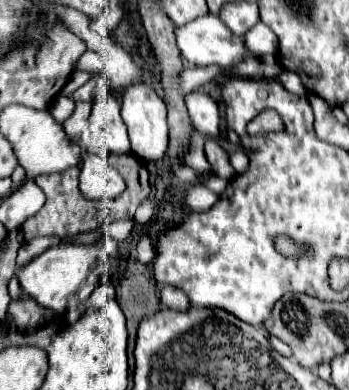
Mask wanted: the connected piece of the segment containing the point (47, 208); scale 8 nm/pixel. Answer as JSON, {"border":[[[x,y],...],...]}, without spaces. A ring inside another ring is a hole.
{"border":[[[133,153],[121,155],[121,177],[125,179],[127,189],[123,191],[123,195],[119,197],[119,201],[85,201],[79,193],[79,167],[71,167],[67,171],[61,173],[51,173],[51,175],[41,175],[35,179],[35,183],[43,189],[47,201],[41,207],[41,211],[33,217],[29,217],[21,229],[23,229],[23,237],[25,241],[35,239],[35,237],[43,237],[43,235],[55,235],[59,239],[77,235],[77,233],[85,233],[85,231],[95,231],[105,223],[111,223],[113,219],[127,219],[135,215],[135,209],[139,207],[139,203],[151,193],[151,185],[149,185],[149,173],[143,167],[145,163],[139,161]]]}

